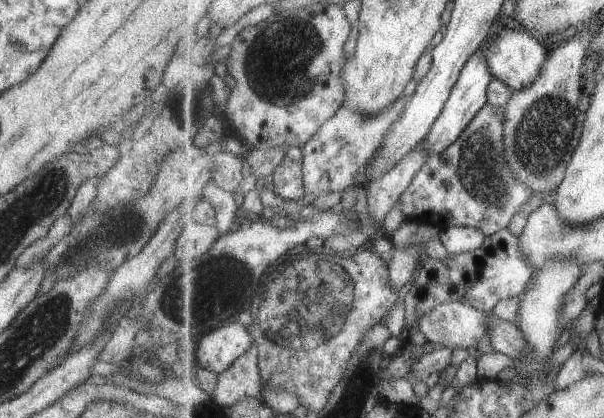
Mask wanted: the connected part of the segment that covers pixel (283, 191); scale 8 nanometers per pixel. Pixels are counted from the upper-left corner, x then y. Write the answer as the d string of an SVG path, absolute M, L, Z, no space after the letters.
M293 148L287 152L285 161L277 167L270 178L273 183L273 193L281 200L294 203L307 195L307 189L303 185L304 153L301 148Z

